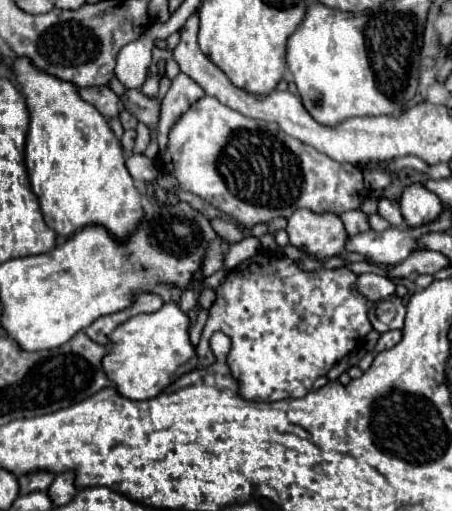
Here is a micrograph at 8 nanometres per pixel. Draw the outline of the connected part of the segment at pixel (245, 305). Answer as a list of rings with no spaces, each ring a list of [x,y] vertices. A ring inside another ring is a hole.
[[[258,251],[250,263],[240,263],[232,269],[226,281],[216,289],[216,301],[210,307],[208,323],[198,343],[200,365],[214,363],[210,349],[210,337],[216,331],[224,331],[232,339],[232,349],[226,357],[232,377],[238,381],[238,393],[248,401],[280,401],[288,397],[304,397],[312,383],[326,375],[340,359],[360,349],[366,335],[372,331],[368,311],[372,303],[352,291],[356,275],[348,269],[324,269],[306,273],[288,257],[276,257],[268,251]]]

